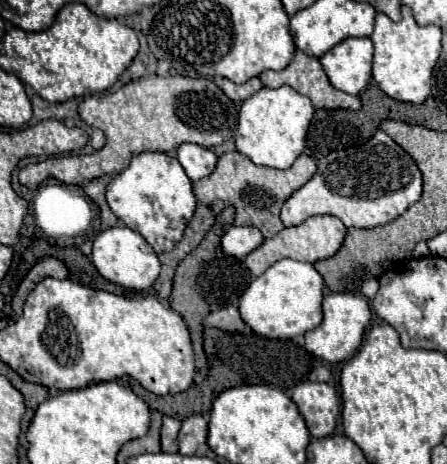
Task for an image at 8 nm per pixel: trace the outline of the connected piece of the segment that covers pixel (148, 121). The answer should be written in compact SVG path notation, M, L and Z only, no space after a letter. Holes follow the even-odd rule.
M143 76L121 86L115 92L87 96L79 104L79 116L85 124L103 130L105 146L97 152L83 155L58 156L27 164L19 172L19 182L29 190L35 190L49 178L63 184L83 184L87 180L119 174L127 168L129 160L141 152L171 152L183 142L193 142L205 148L223 144L233 136L237 126L235 104L207 78L187 76ZM131 136L131 156L129 156Z

